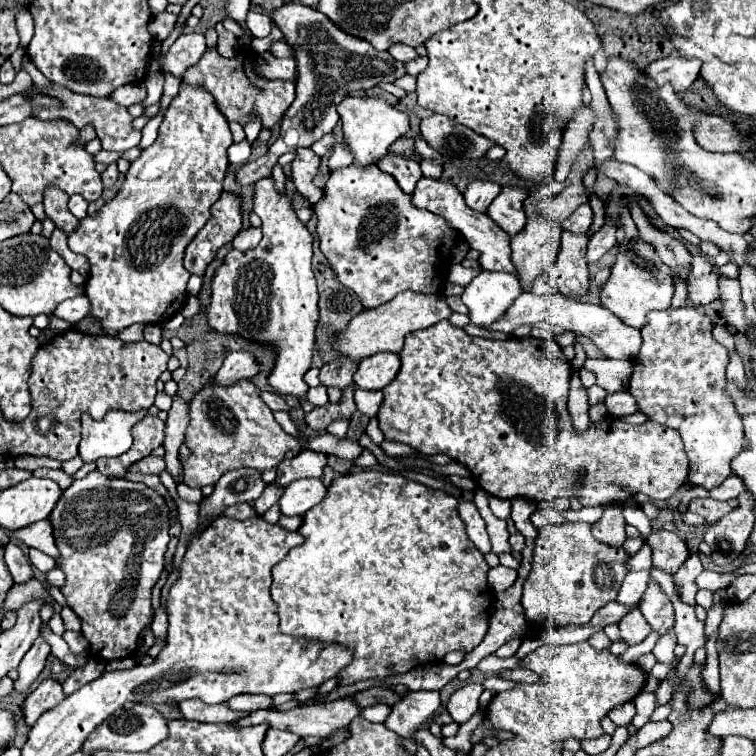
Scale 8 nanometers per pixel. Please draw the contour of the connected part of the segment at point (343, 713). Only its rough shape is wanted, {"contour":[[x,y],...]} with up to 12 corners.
{"contour":[[350,698],[230,722],[326,738],[360,714]]}

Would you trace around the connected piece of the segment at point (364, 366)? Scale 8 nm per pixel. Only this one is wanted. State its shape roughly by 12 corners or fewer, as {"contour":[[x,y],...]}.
{"contour":[[374,354],[360,362],[354,382],[382,390],[400,370],[398,354]]}

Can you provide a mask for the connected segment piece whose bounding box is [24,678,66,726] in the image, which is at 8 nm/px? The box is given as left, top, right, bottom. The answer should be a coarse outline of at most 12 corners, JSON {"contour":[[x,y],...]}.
{"contour":[[42,680],[24,700],[28,726],[66,700],[58,680]]}

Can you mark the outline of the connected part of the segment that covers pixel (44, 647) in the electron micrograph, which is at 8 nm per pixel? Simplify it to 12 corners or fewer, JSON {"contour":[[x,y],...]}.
{"contour":[[36,638],[18,666],[16,692],[24,696],[42,672],[50,646]]}

